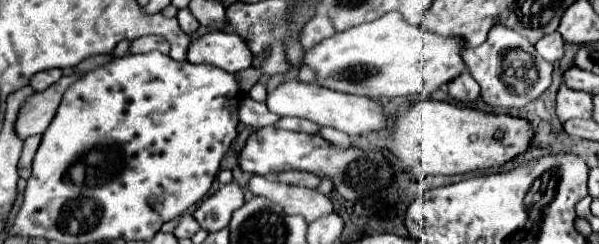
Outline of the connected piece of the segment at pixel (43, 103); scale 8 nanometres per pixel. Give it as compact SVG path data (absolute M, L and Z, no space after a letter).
M80 74L64 76L56 84L46 88L46 92L36 92L36 94L28 96L24 106L20 108L20 114L18 114L18 120L16 120L18 136L28 138L28 136L34 136L34 134L42 134L50 126L52 118L56 116L56 110L62 102L64 92L78 78L82 78L82 76Z

